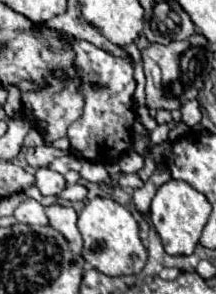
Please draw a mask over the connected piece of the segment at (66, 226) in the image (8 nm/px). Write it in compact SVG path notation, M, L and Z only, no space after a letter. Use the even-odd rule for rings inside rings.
M49 205L45 207L45 213L49 217L49 225L53 229L57 229L69 243L69 249L71 253L75 255L81 255L81 249L83 249L83 239L81 239L81 233L77 229L77 213L73 211L73 207L67 207L67 205Z

